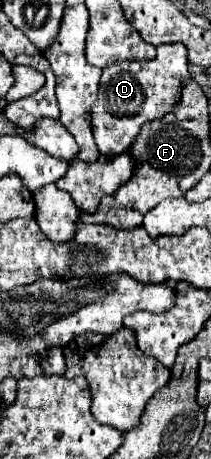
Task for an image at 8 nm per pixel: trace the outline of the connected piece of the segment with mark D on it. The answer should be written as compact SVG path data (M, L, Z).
M167 43L157 47L157 57L151 61L123 61L113 63L111 67L103 69L101 83L99 83L99 99L91 109L91 125L93 137L99 147L101 155L119 155L129 151L133 139L139 135L141 127L147 121L161 119L163 115L171 113L173 107L179 103L179 95L183 91L183 83L189 79L189 63L187 63L187 49L183 43Z

